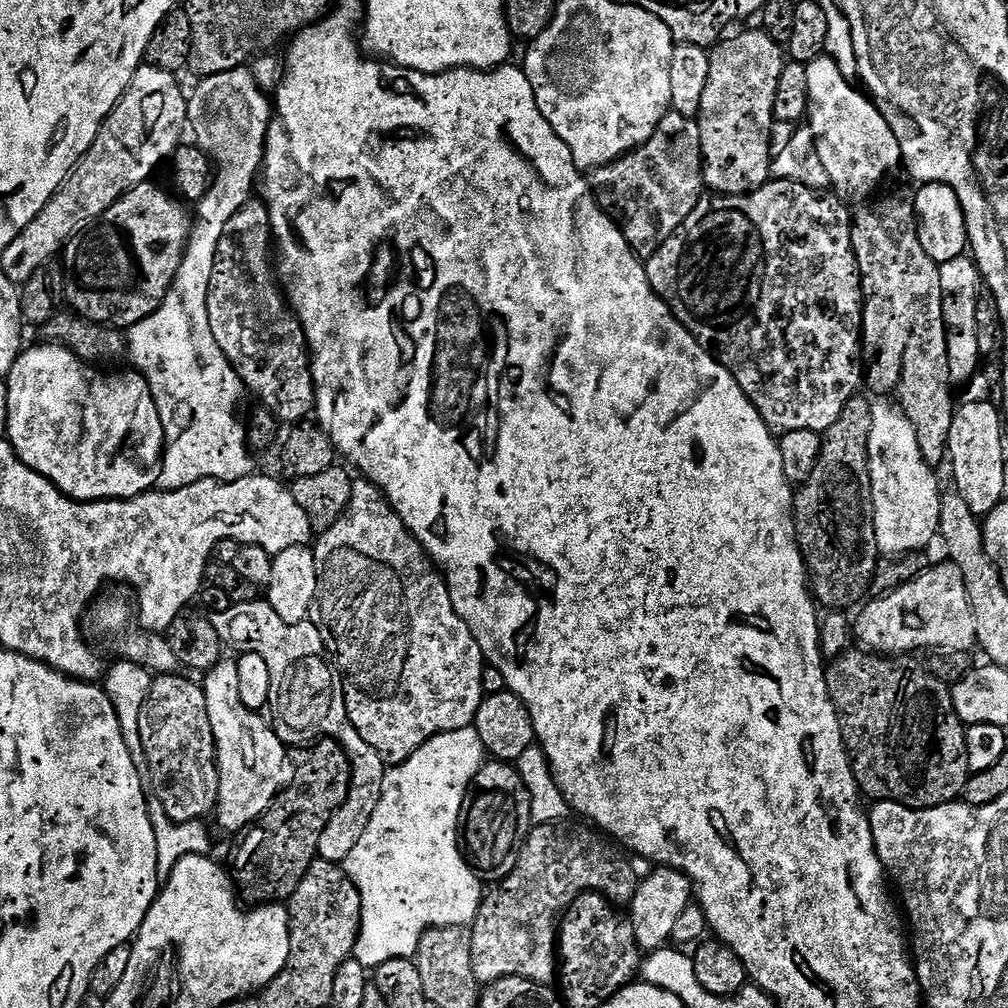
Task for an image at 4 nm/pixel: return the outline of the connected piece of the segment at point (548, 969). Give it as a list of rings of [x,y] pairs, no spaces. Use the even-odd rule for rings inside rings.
[[[568,823],[536,826],[535,835],[544,836],[544,856],[521,855],[516,869],[499,881],[489,896],[487,893],[481,899],[478,914],[470,925],[473,970],[481,985],[487,986],[511,976],[532,980],[541,986],[547,986],[551,980],[553,983],[558,976],[558,925],[568,907],[586,892],[598,892],[607,896],[616,906],[628,906],[634,898],[638,877],[636,878],[631,862],[627,860],[629,857],[599,831]]]

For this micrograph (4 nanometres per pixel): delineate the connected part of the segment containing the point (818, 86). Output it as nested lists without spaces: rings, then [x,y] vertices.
[[[827,54],[808,63],[806,77],[812,118],[810,129],[816,137],[818,157],[829,175],[831,191],[844,202],[873,199],[877,195],[876,187],[902,164],[894,130],[890,130],[879,107],[853,81],[842,78],[842,70],[838,70]]]

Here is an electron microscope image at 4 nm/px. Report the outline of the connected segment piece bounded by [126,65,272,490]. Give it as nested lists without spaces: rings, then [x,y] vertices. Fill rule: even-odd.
[[[247,65],[235,68],[232,71],[224,71],[222,74],[203,77],[198,83],[200,84],[197,86],[196,90],[193,94],[191,92],[187,99],[187,127],[189,131],[194,134],[195,140],[193,141],[195,145],[207,153],[214,165],[215,174],[213,175],[212,185],[203,199],[197,201],[195,205],[196,216],[194,212],[194,219],[189,229],[188,244],[184,250],[182,265],[179,266],[178,274],[175,276],[175,282],[172,283],[171,290],[168,291],[167,298],[163,300],[162,306],[160,306],[150,318],[143,319],[142,322],[136,323],[130,328],[126,336],[128,354],[129,357],[132,356],[132,360],[135,363],[133,364],[135,371],[141,372],[146,378],[146,382],[152,391],[154,402],[158,406],[158,414],[162,418],[162,426],[164,427],[164,458],[160,462],[160,479],[158,484],[159,487],[164,490],[185,488],[199,480],[227,482],[229,480],[237,480],[243,476],[251,476],[254,472],[251,456],[253,453],[250,451],[250,445],[246,435],[246,424],[245,421],[240,421],[240,416],[236,413],[236,407],[240,404],[240,392],[242,393],[240,376],[238,373],[229,370],[230,365],[228,360],[222,354],[221,347],[214,341],[214,334],[210,328],[209,322],[208,294],[210,278],[213,277],[214,258],[216,257],[218,242],[221,241],[222,232],[226,228],[226,224],[229,222],[230,218],[232,218],[242,206],[248,204],[248,201],[253,197],[256,181],[264,163],[265,140],[268,137],[268,130],[272,121],[272,104],[269,97],[268,100],[265,97],[267,95],[257,82],[253,69],[250,69]]]

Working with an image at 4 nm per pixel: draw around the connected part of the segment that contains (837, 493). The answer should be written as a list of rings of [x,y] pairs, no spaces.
[[[857,398],[849,402],[846,410],[842,410],[838,422],[834,422],[834,426],[830,426],[827,432],[823,433],[820,457],[814,466],[814,474],[810,474],[806,483],[799,485],[794,496],[796,540],[800,544],[801,554],[804,555],[804,563],[808,565],[810,591],[815,603],[824,610],[849,610],[848,608],[852,607],[855,609],[869,595],[872,576],[876,572],[878,549],[876,531],[870,515],[872,487],[868,473],[868,439],[871,425],[872,409],[869,401]]]

